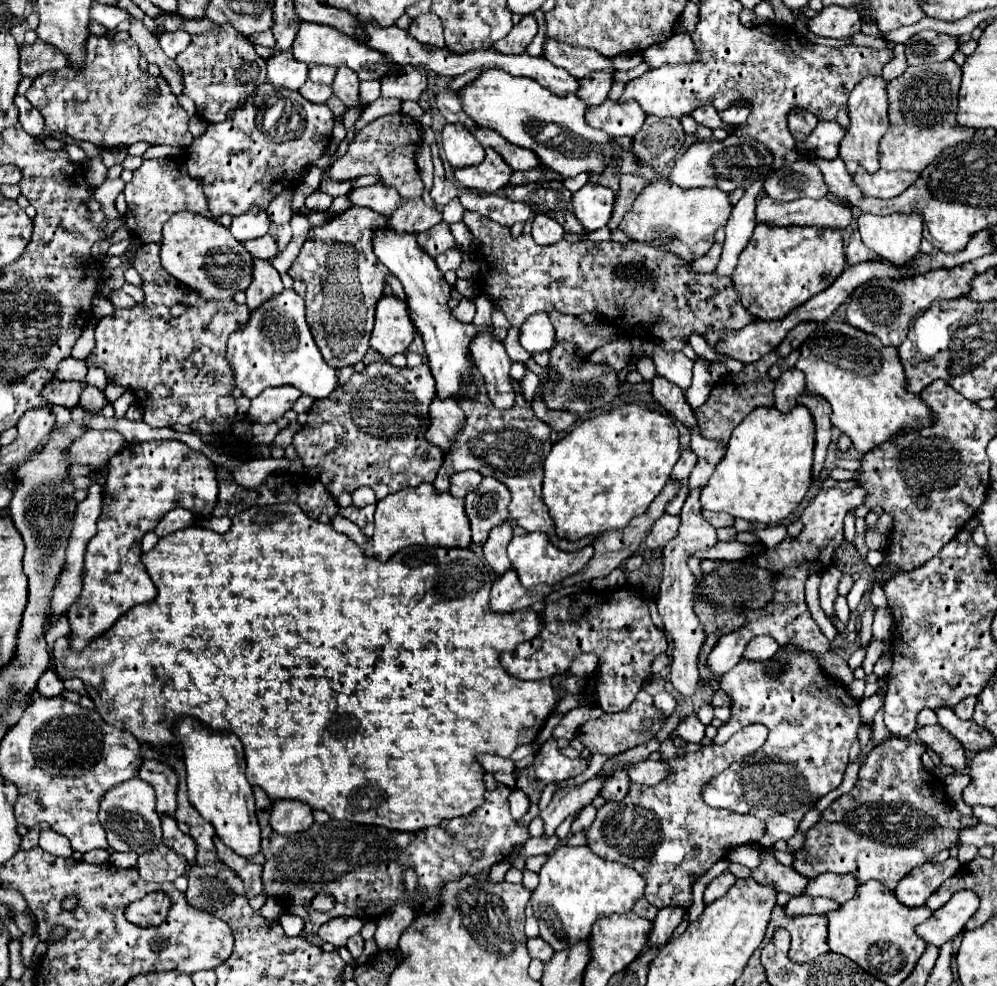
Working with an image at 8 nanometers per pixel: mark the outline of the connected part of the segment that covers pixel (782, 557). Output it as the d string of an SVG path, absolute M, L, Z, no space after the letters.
M860 486L852 488L850 492L844 492L840 488L822 490L812 500L812 504L802 512L804 530L800 532L798 538L786 536L776 548L772 548L772 550L766 548L752 558L756 566L768 568L770 572L778 574L774 602L768 608L764 608L764 612L744 612L746 626L742 626L736 632L726 634L726 636L720 636L718 644L712 648L712 652L706 658L706 666L710 670L710 676L708 676L708 680L702 680L704 684L708 684L710 680L718 682L724 676L724 672L730 672L740 662L746 644L758 634L772 636L778 642L778 646L798 644L798 646L812 650L812 652L818 652L818 654L830 650L830 642L820 632L818 624L810 616L810 610L804 602L804 582L806 582L806 576L810 572L822 570L828 564L832 564L832 554L844 540L844 516L848 514L850 508L858 508L862 504L864 504L864 488L860 488Z

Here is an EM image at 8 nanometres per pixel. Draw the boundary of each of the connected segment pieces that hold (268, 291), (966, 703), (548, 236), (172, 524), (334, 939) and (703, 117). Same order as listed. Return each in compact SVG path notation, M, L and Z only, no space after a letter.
M254 260L252 284L246 290L246 296L248 296L246 306L250 308L250 312L260 308L270 298L278 296L280 290L284 290L284 286L276 268L268 260Z
M970 696L968 700L962 700L960 704L956 704L956 708L954 708L954 712L956 712L956 716L960 718L960 720L970 720L972 718L972 714L974 714L974 706L976 706L976 696Z
M538 214L534 218L534 222L532 222L530 234L536 240L536 244L550 246L550 244L556 244L556 242L560 242L564 238L564 228L554 218Z
M174 508L172 512L166 512L160 518L160 522L154 528L154 532L158 536L168 536L168 534L172 534L176 530L182 530L182 528L188 528L192 524L194 524L194 514L192 512L188 512L184 508Z
M336 918L336 920L328 920L320 930L318 930L318 936L324 940L324 942L330 942L334 944L336 948L342 948L346 946L348 938L358 934L360 928L362 928L362 920L360 918Z
M712 106L696 108L696 110L692 112L692 118L696 118L702 126L708 126L708 128L712 128L712 130L722 128L722 130L726 130L726 132L730 132L730 134L738 128L738 126L732 126L732 124L724 124L724 120L718 116L718 110L712 108Z

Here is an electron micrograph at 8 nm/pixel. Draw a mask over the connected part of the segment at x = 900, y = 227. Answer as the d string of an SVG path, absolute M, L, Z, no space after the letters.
M862 214L858 218L858 230L862 234L862 242L894 266L910 264L920 252L922 220L916 214Z

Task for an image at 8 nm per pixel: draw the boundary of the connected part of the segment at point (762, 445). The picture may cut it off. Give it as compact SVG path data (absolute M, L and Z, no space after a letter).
M798 404L788 414L778 412L774 406L756 408L734 428L726 456L702 488L702 508L776 526L804 500L812 484L812 456L814 424L808 408Z

